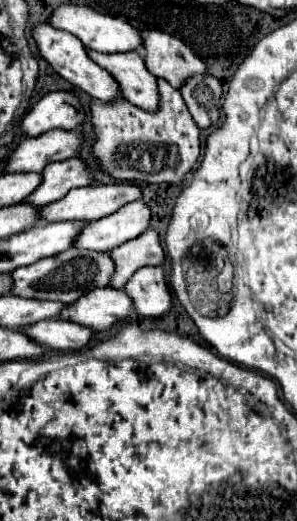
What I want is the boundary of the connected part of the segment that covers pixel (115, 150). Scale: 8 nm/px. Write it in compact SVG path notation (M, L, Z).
M157 78L157 86L161 96L157 112L137 108L125 98L115 98L113 102L93 98L89 102L95 132L93 160L117 182L179 184L199 158L199 128L189 116L183 96L167 80Z

